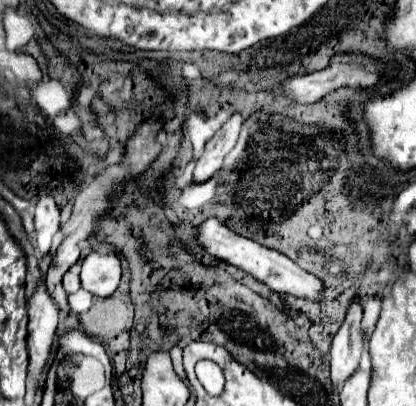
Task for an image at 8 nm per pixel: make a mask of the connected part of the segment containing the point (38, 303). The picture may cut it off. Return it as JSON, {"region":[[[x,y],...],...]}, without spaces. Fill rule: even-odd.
{"region":[[[55,248],[47,252],[47,256],[39,258],[39,270],[41,270],[41,280],[39,286],[35,286],[33,296],[29,298],[29,336],[27,336],[27,346],[29,346],[29,386],[31,390],[37,388],[37,374],[47,362],[51,342],[55,336],[57,320],[59,320],[59,306],[51,298],[45,286],[45,276],[47,268],[51,266],[51,260],[55,256]]]}

